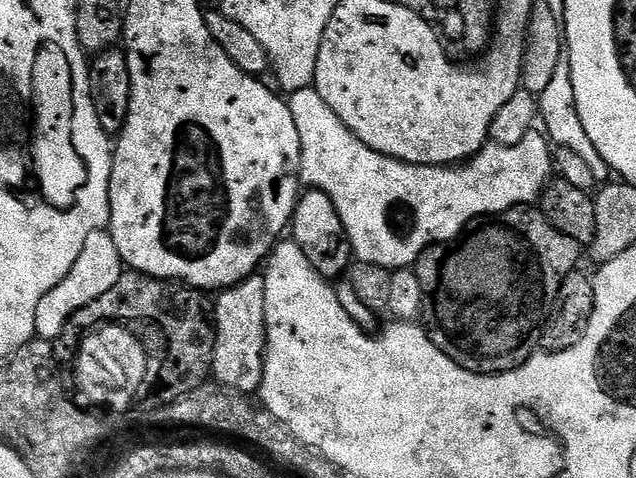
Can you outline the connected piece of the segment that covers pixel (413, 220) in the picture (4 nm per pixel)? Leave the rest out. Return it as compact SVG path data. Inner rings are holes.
M315 88L303 89L302 91L291 94L291 96L287 98L287 103L290 107L290 115L294 115L294 127L298 127L301 182L309 189L317 189L326 195L330 195L334 207L338 207L338 215L342 219L342 227L346 227L348 242L352 245L353 258L362 263L374 263L383 269L395 271L415 266L416 260L432 245L438 245L445 241L453 241L454 238L460 234L467 225L471 225L473 221L481 217L491 217L507 209L531 206L533 202L539 198L545 185L553 180L554 177L554 149L547 136L540 131L528 133L526 139L522 139L519 143L514 143L513 145L494 145L489 143L485 145L483 149L479 149L474 156L469 157L467 161L459 165L411 165L410 163L399 161L393 157L387 157L378 151L374 151L370 147L366 147L366 143L362 143L362 139L358 139L358 135L354 135L354 131L350 131L350 127L346 127L346 123L342 123L342 119L338 119L338 115L334 115L334 111L330 111L330 107L326 107L326 99L322 99L322 95L318 95Z

